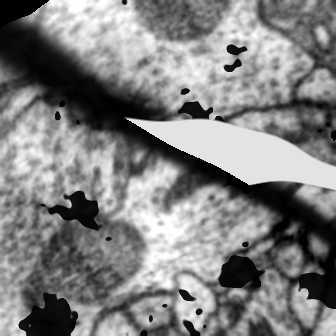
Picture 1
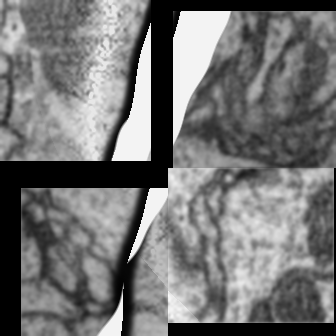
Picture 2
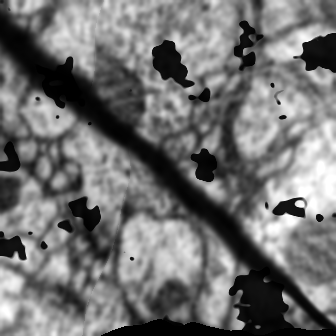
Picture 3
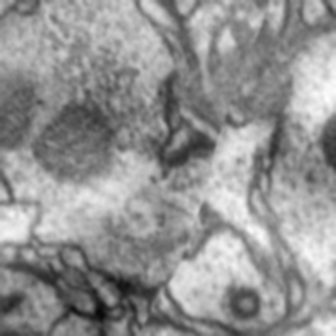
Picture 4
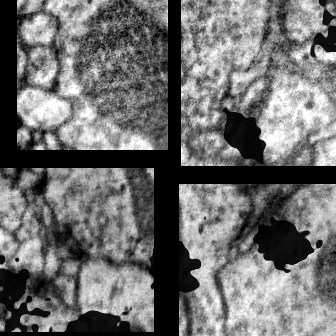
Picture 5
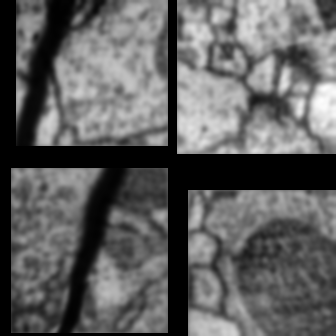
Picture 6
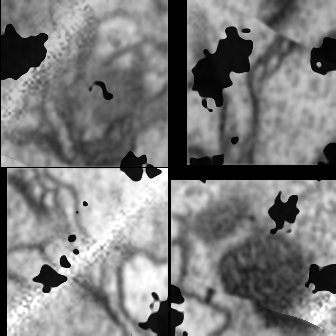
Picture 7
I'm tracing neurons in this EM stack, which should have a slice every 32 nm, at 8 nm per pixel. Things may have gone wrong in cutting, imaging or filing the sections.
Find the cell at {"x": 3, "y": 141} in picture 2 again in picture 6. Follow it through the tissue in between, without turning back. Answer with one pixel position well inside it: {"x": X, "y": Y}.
{"x": 204, "y": 330}

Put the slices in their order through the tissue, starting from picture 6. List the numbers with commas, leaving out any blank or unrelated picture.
6, 5, 3, 1, 7, 4, 2

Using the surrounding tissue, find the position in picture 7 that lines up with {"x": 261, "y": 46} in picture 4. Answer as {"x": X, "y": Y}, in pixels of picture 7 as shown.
{"x": 124, "y": 104}

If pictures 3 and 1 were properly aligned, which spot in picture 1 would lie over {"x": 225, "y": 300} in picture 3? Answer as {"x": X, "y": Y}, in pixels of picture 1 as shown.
{"x": 300, "y": 109}

